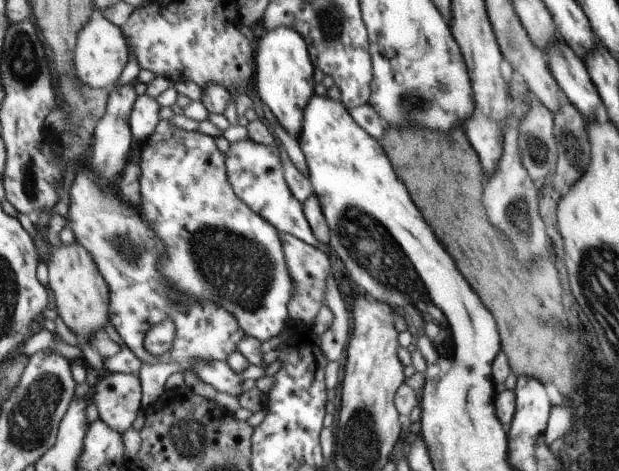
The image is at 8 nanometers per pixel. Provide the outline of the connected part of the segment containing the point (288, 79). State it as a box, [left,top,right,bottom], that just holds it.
[252,26,313,138]

